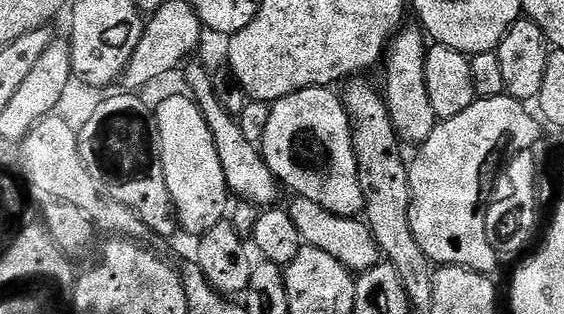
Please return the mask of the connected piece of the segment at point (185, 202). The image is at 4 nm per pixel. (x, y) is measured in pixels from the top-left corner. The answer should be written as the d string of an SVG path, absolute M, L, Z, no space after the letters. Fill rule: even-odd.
M187 93L163 101L154 113L162 168L166 172L166 188L170 188L179 229L193 236L205 234L214 228L214 224L225 221L230 210L226 172L222 172L222 160L218 160L218 148L214 148L210 124L206 124L206 116L200 111L200 106Z

